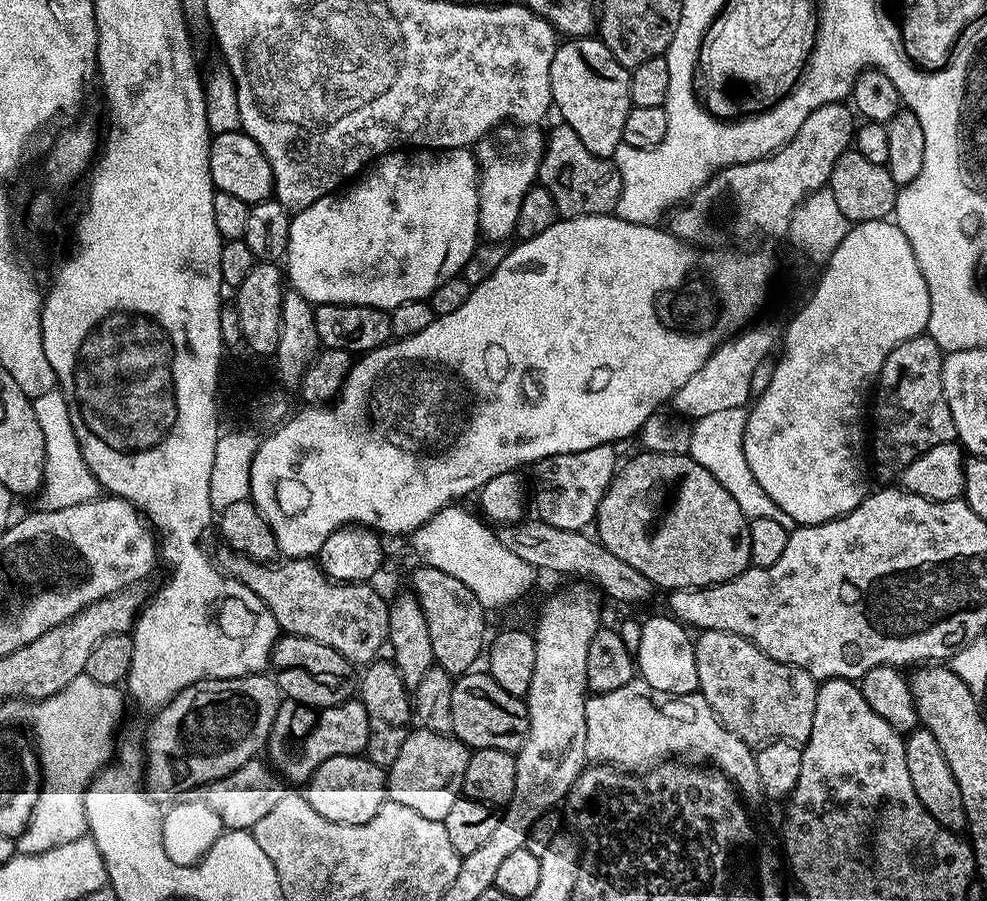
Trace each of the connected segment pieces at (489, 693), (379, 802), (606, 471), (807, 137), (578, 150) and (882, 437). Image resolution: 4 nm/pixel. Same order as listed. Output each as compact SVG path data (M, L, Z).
M484 670L455 677L450 694L450 722L451 735L470 750L489 748L515 754L526 742L530 730L527 703L514 694L506 694L506 690L502 690L502 686Z
M363 755L330 758L322 762L322 766L318 766L316 773L308 779L302 795L314 810L318 810L318 814L322 814L322 818L346 826L358 826L370 822L388 799L386 772Z
M611 444L590 446L590 450L578 450L574 454L554 454L536 461L534 471L536 477L530 480L530 492L536 495L536 512L539 519L545 520L550 526L558 526L558 530L587 529L595 521L596 511L610 486L613 476L618 471L617 449Z
M828 103L826 106L818 106L802 122L798 134L787 144L782 144L780 149L772 153L771 156L764 156L761 160L746 162L745 164L735 164L729 168L723 168L716 172L709 180L700 187L695 194L683 204L679 205L671 213L672 224L670 230L679 240L686 241L687 244L699 246L709 240L716 244L720 240L720 223L725 220L728 223L728 232L736 240L748 240L756 231L760 231L764 236L783 237L790 226L790 218L794 210L804 201L811 192L817 192L819 188L827 185L830 174L834 170L834 162L842 158L842 154L849 151L854 140L854 123L852 124L854 112L847 103Z
M566 123L547 133L540 163L539 187L550 190L554 206L561 217L606 216L615 213L622 194L622 178L615 163L607 156L595 156L582 146L582 138Z
M926 334L915 336L902 342L886 358L880 371L880 378L874 385L874 412L876 408L876 425L870 428L870 460L874 465L874 476L880 482L892 482L900 473L914 462L926 450L934 446L951 444L956 440L954 418L950 414L950 406L946 402L946 394L942 386L942 366L945 353Z

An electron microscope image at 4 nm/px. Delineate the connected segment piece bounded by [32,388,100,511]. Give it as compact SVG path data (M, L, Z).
M55 388L42 394L32 401L34 416L42 429L42 438L46 444L44 459L44 480L41 484L39 500L47 511L66 509L68 506L80 505L82 502L95 500L99 497L100 487L89 467L82 458L77 436L69 422L69 410L66 406L64 393Z

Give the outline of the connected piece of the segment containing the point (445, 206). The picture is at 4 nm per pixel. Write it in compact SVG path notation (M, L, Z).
M468 148L397 150L387 153L375 161L355 183L345 187L339 194L318 198L318 202L314 202L306 210L302 210L292 216L290 238L288 239L288 250L286 253L287 283L298 294L302 294L302 298L309 300L313 306L317 304L361 304L362 306L374 306L375 308L391 310L402 306L402 302L428 300L432 292L438 290L438 286L442 286L442 282L446 282L450 278L463 273L466 262L478 247L478 237L480 236L479 209L480 169L476 167L475 155Z

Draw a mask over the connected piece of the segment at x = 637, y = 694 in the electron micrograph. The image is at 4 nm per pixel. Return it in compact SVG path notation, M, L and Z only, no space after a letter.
M637 678L626 686L618 686L618 690L589 695L586 700L586 757L593 765L629 774L643 773L673 758L707 762L732 781L732 787L745 801L762 796L753 745L738 738L738 734L730 734L699 691L685 696L661 696L645 680Z

